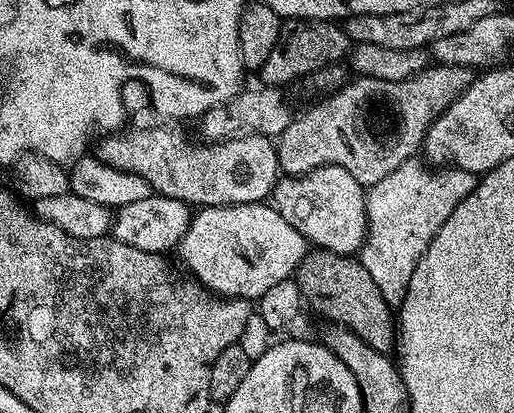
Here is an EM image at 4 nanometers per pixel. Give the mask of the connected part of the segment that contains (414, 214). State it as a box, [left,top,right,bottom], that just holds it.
[359,157,478,307]

